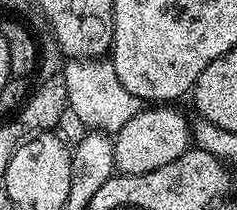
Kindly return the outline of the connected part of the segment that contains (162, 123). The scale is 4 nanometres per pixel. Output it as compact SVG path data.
M146 106L137 112L119 132L113 133L114 166L123 176L132 174L148 174L152 170L160 170L160 166L168 166L168 162L176 162L189 152L192 147L192 124L185 120L174 106Z

